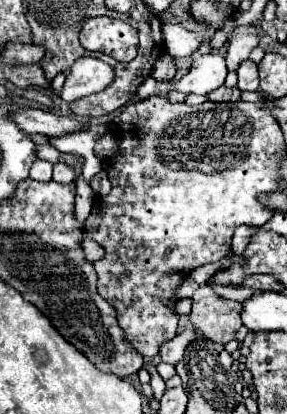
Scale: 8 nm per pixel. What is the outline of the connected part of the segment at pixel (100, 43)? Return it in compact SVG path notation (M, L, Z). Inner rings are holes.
M112 17L88 19L80 31L80 43L86 51L102 51L120 63L132 61L132 53L124 53L124 43L118 45L118 37L124 33L124 23Z

